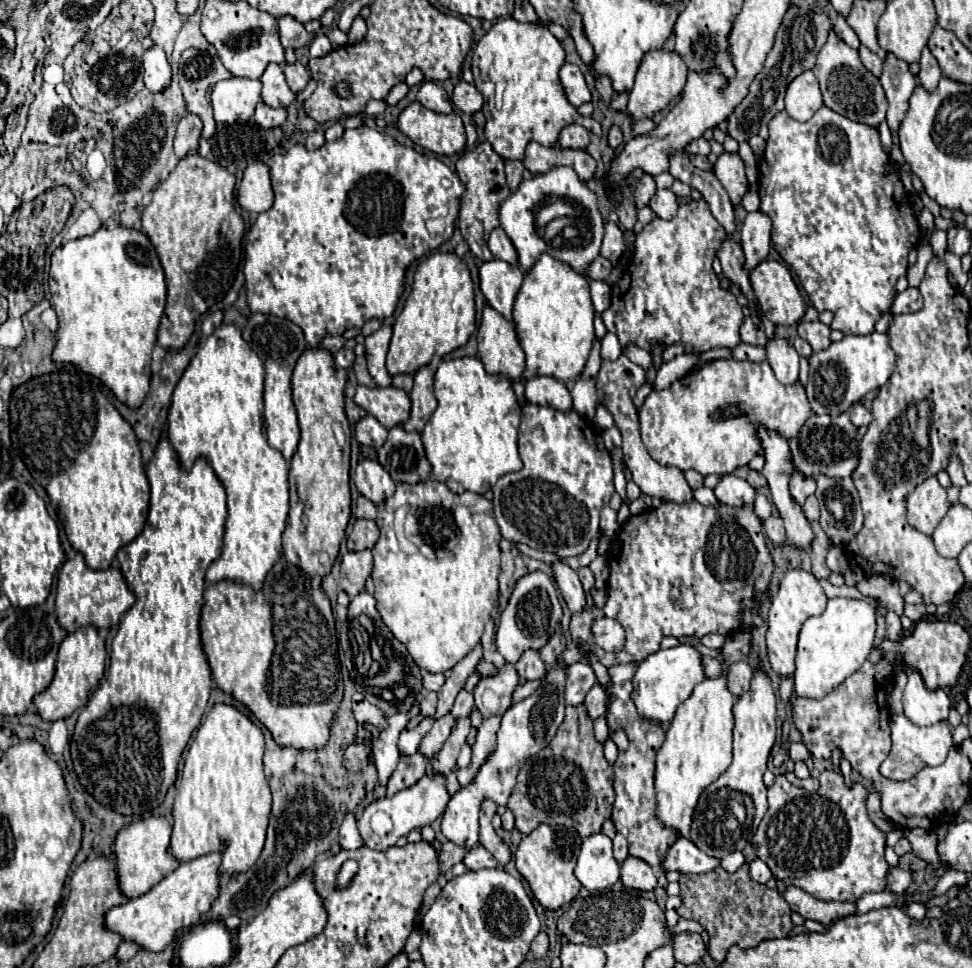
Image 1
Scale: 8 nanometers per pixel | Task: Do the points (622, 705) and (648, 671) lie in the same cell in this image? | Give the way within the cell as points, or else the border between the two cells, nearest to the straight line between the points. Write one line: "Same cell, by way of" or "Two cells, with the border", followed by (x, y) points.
Two cells, with the border (639, 663), (639, 667), (632, 679), (633, 691), (631, 700), (633, 700), (639, 716), (647, 718), (647, 720), (653, 720), (653, 722), (658, 724)

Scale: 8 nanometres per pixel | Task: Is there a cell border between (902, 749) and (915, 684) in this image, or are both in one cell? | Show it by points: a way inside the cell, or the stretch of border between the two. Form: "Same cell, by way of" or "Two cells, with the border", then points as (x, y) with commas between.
Two cells, with the border (904, 713), (915, 726), (927, 727), (937, 724), (937, 722), (947, 721)

